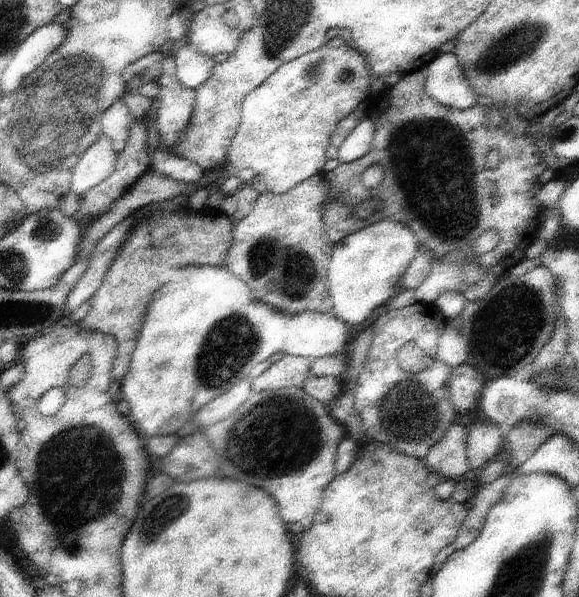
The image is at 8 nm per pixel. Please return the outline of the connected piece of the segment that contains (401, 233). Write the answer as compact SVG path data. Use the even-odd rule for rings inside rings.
M392 219L364 227L334 243L332 261L328 265L328 293L336 317L348 325L370 323L386 309L388 301L402 291L402 275L416 257L418 247L414 233Z

